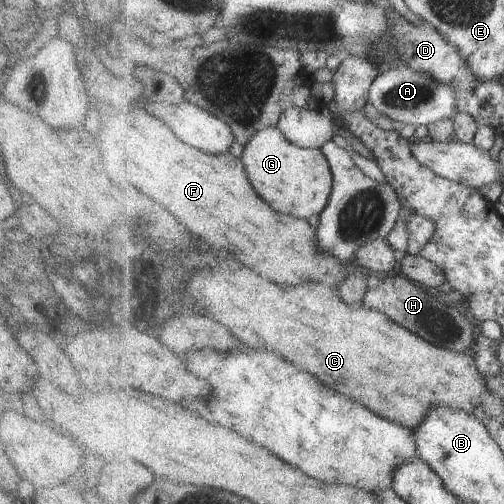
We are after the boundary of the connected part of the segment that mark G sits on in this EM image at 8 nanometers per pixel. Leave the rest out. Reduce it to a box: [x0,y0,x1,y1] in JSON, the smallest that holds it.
[241,126,334,220]

